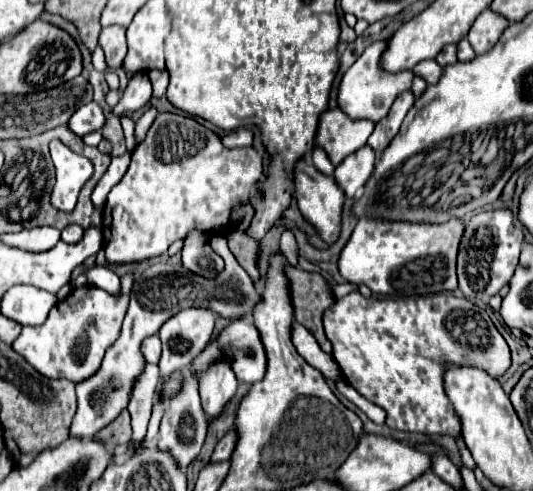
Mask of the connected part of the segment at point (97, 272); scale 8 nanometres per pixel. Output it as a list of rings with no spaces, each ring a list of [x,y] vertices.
[[[95,265],[93,269],[87,271],[87,279],[91,285],[95,287],[103,287],[105,291],[109,291],[111,295],[117,295],[117,291],[121,291],[121,283],[119,277],[105,265]]]

